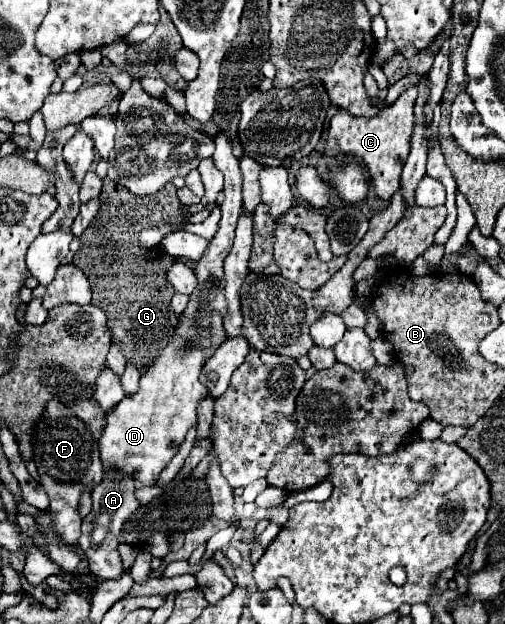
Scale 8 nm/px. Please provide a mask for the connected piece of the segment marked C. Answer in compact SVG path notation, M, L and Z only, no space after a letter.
M409 87L397 103L391 107L381 109L375 117L353 117L339 109L329 123L329 135L325 143L327 155L349 155L357 163L365 165L369 173L369 181L377 193L377 197L389 201L391 195L399 189L399 173L403 171L403 161L407 161L407 153L411 149L411 129L415 127L415 99L417 99L417 87Z

